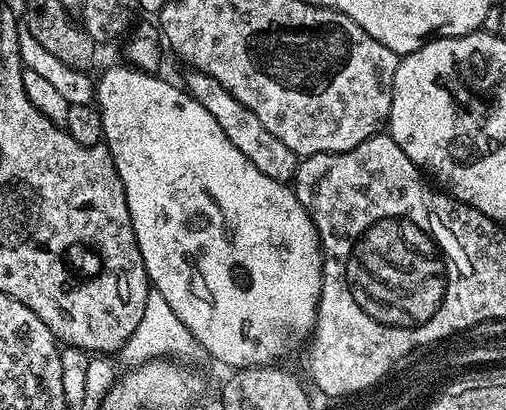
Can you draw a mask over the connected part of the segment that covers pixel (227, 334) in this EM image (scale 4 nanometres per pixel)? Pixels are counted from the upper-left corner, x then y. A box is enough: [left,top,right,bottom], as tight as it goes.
[95,63,324,370]

